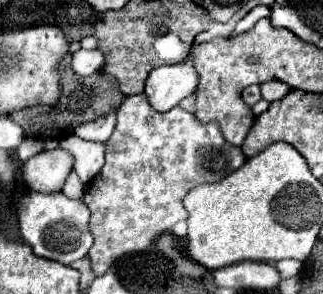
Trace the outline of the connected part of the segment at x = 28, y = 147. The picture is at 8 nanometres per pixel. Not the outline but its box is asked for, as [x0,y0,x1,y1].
[17,138,43,162]

